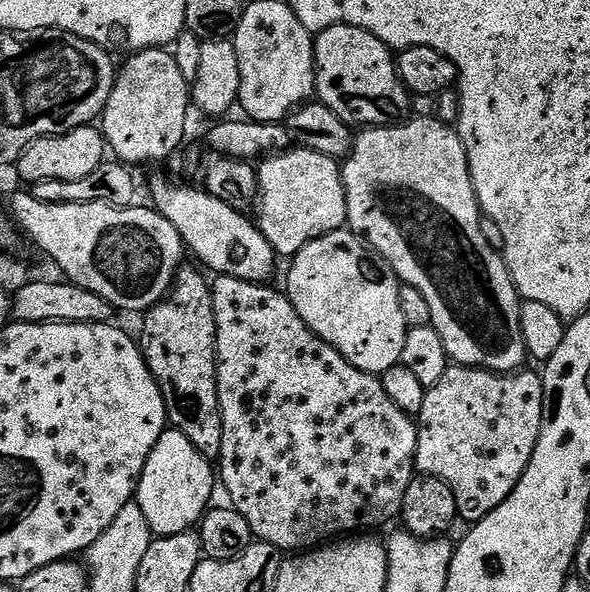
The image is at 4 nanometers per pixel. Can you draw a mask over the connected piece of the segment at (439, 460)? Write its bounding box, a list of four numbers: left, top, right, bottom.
[416,366,543,522]

